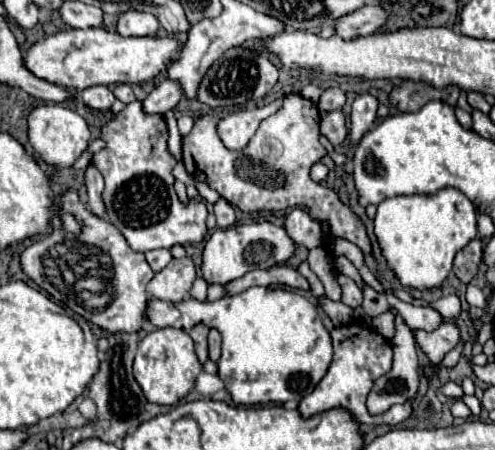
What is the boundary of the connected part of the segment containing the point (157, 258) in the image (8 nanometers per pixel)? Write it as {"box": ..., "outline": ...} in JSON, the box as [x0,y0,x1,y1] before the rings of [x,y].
{"box":[145,249,173,271],"outline":[[[153,249],[153,251],[147,251],[145,255],[147,255],[147,263],[151,265],[153,271],[161,271],[173,259],[169,249]]]}

